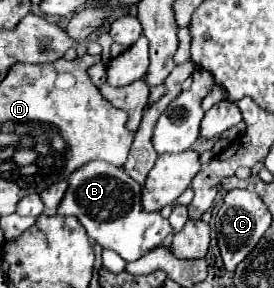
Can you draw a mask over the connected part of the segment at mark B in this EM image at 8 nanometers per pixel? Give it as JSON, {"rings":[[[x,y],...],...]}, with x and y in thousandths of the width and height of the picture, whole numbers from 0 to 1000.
{"rings":[[[332,559],[245,615],[245,670],[215,705],[208,747],[266,747],[310,788],[318,823],[376,865],[434,878],[456,906],[500,906],[544,865],[595,844],[624,781],[580,740],[522,740],[515,649],[449,594],[449,580]]]}

